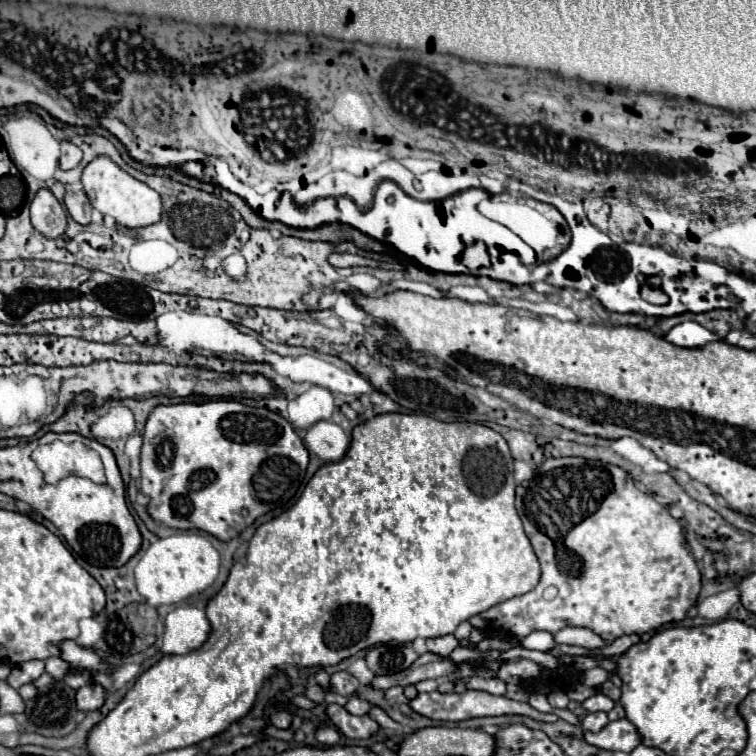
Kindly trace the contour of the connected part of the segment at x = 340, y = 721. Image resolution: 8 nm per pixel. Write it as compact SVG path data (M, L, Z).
M327 705L325 713L331 719L331 723L349 739L369 739L373 733L379 731L379 723L375 719L371 719L369 715L351 715L341 705Z

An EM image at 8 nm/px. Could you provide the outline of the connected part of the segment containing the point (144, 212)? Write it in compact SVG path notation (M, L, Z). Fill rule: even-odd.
M107 157L93 159L85 167L81 183L93 209L97 209L101 215L111 215L125 229L139 229L139 227L147 227L161 221L163 203L161 203L159 193L149 189L145 183L133 179L129 173L125 173Z

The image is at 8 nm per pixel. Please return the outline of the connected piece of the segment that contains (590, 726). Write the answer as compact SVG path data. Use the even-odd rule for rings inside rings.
M599 711L599 713L589 713L589 715L583 719L583 729L591 731L591 733L599 733L607 723L609 723L607 713L603 713L603 711Z

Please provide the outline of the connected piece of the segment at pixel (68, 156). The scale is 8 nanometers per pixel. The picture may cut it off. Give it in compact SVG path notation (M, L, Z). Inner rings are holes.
M63 141L63 143L61 143L59 165L61 165L63 171L69 171L69 169L77 167L79 161L81 161L81 157L83 157L83 153L81 153L81 149L79 149L77 145L73 145L73 143L69 143L69 141Z

